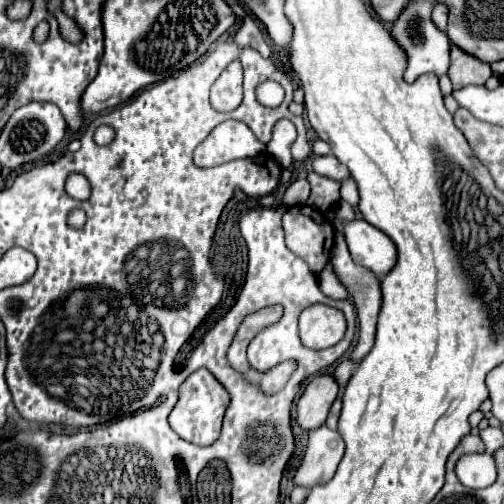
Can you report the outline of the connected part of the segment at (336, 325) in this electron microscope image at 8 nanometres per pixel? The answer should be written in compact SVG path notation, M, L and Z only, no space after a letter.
M314 304L300 314L300 338L308 348L328 348L340 342L346 332L344 314L324 304Z

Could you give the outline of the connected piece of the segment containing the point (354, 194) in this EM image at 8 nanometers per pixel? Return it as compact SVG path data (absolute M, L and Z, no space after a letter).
M348 176L348 178L342 182L342 190L340 190L340 194L342 194L342 200L346 200L350 206L356 206L356 204L358 204L359 195L357 185L352 176Z

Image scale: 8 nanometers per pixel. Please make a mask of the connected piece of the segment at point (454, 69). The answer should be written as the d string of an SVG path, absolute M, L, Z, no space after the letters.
M452 45L447 74L452 82L453 90L458 90L471 84L484 85L493 72L489 64L480 62L474 56Z

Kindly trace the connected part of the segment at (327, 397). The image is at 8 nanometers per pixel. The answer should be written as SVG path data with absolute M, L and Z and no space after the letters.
M324 374L312 378L296 404L296 422L304 430L320 428L326 422L328 410L336 400L336 394L338 394L338 384L334 382L332 376Z

